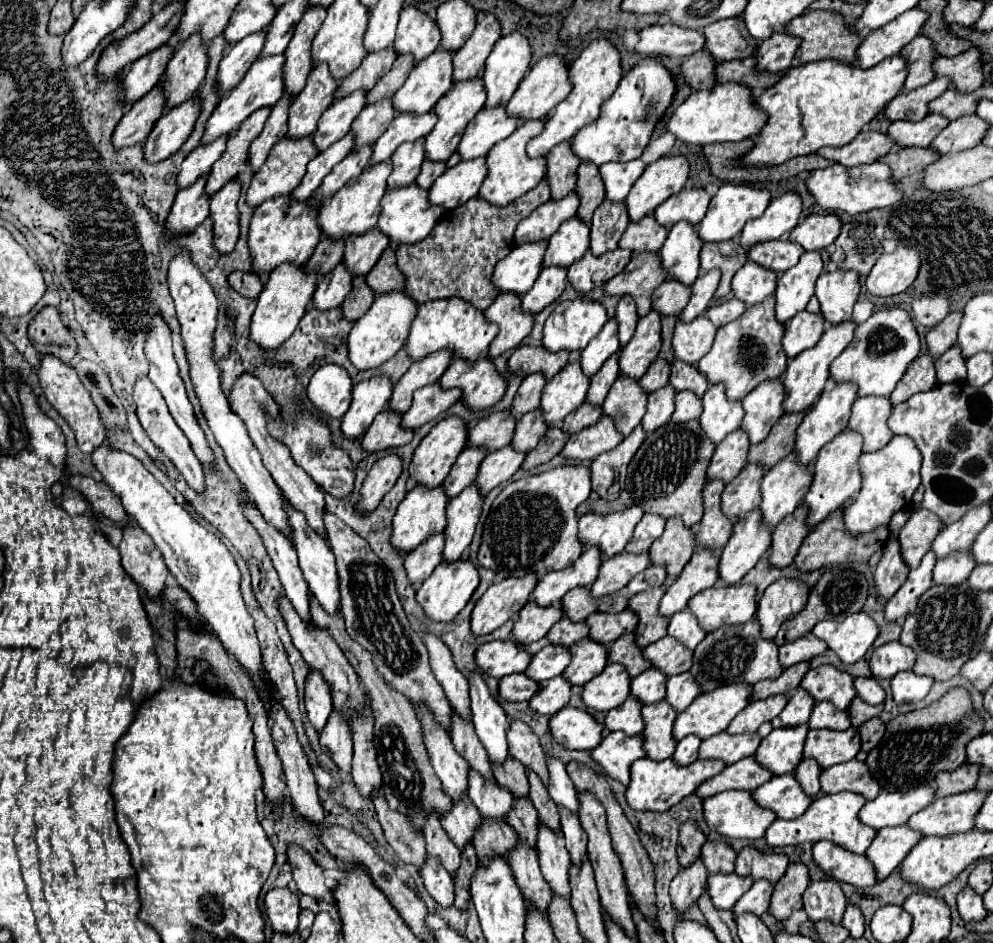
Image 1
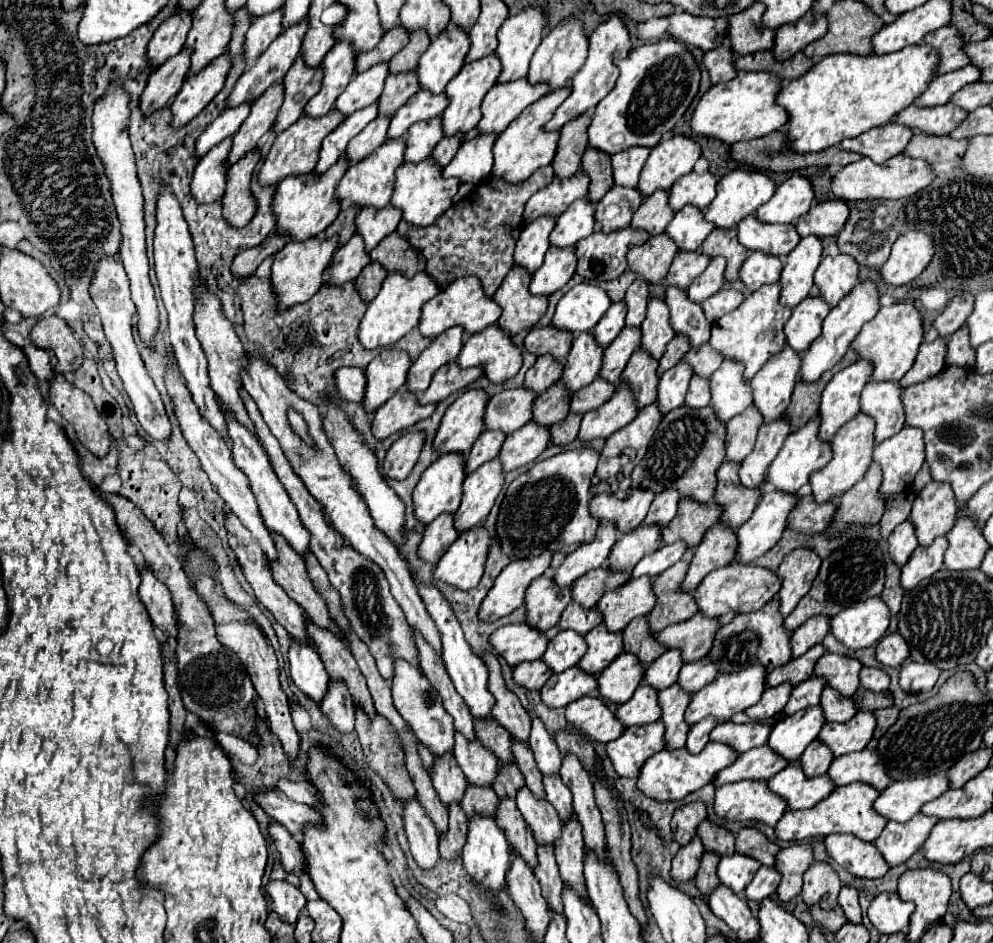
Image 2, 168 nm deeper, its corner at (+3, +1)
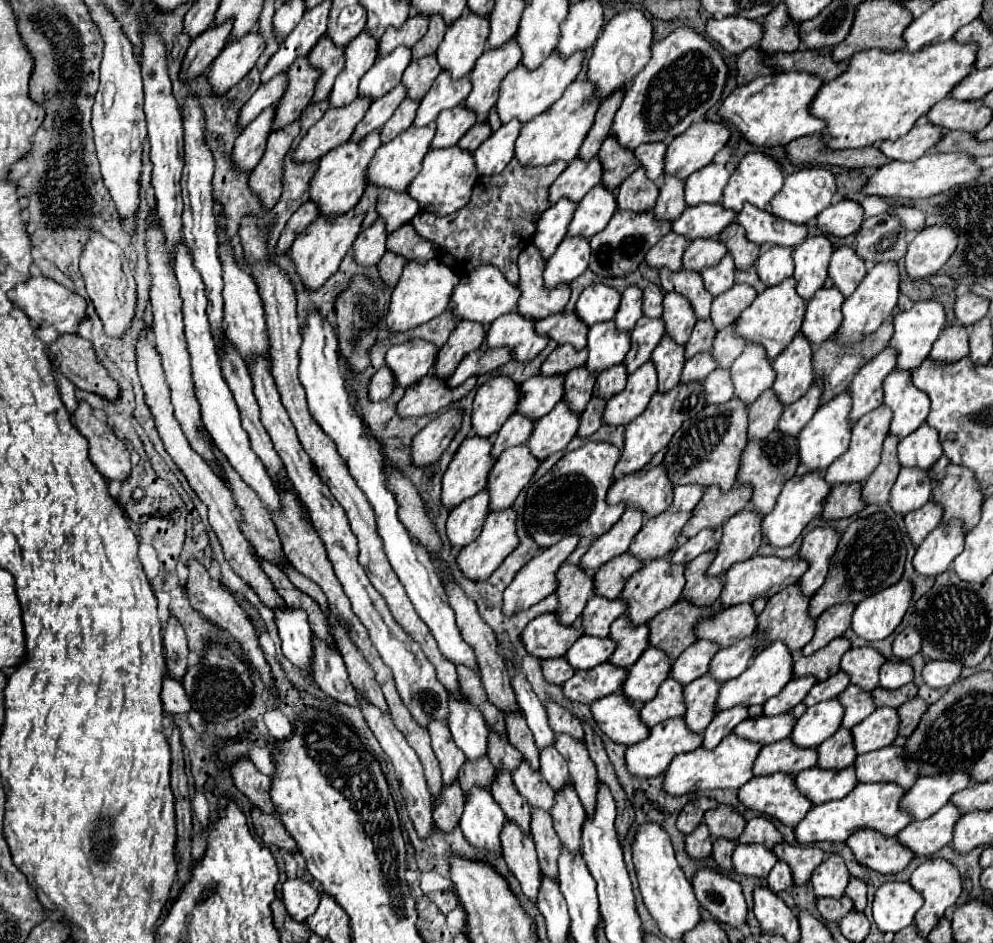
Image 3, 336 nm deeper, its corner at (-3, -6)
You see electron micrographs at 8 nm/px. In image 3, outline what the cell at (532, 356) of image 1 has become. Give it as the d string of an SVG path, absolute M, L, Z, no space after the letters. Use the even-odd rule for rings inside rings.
M557 313L557 315L551 315L551 317L537 321L535 331L537 331L537 335L553 339L557 345L569 343L579 351L587 343L587 331L589 329L583 321L577 319L575 313L569 313L569 315Z

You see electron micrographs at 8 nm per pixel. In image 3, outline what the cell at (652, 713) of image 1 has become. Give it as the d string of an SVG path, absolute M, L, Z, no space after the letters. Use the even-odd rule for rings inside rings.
M703 675L701 679L695 679L693 683L683 687L683 703L685 703L683 719L689 731L701 735L715 717L715 713L711 711L711 703L715 703L715 691L719 691L719 685L713 683L709 675Z

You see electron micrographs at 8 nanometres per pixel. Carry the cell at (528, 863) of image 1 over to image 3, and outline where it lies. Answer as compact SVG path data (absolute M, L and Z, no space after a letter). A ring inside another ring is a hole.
M507 771L495 773L491 795L503 809L507 821L515 823L523 833L531 831L531 807L527 807L527 801L521 799L521 795L515 791L511 773Z

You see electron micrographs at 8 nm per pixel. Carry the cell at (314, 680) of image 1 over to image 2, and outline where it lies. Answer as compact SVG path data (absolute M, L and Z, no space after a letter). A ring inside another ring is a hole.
M291 640L287 656L289 656L289 672L295 686L315 702L321 702L321 698L327 692L329 676L317 650L309 644L297 644L297 640Z

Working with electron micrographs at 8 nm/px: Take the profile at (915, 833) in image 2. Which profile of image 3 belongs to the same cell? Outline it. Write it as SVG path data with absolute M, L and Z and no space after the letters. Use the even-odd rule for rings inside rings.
M947 803L945 807L941 807L939 813L931 815L929 819L909 823L905 829L899 831L897 839L915 857L933 855L951 841L951 831L959 817L961 815L959 811L955 811L955 805Z

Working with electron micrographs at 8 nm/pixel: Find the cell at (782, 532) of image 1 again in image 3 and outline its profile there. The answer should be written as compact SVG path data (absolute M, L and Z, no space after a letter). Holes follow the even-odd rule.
M861 485L859 487L833 487L829 497L823 503L821 517L825 521L833 521L833 519L847 519L847 517L857 515L863 509L859 495L861 495Z

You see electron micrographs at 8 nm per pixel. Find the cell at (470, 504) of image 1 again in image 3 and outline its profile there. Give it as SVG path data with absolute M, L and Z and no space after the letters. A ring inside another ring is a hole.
M527 445L511 447L503 451L489 471L487 493L489 493L489 511L503 511L511 507L519 491L529 483L533 473L537 471L539 461L529 455Z

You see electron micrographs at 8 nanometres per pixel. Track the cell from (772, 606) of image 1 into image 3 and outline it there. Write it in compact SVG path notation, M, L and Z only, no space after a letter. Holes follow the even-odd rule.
M817 527L803 537L797 557L809 563L807 573L799 581L801 593L805 597L813 597L815 591L823 585L837 543L839 543L839 535L829 527Z

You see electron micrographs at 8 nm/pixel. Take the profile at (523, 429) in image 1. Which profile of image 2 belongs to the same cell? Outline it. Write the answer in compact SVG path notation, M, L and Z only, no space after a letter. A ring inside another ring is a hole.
M555 382L533 402L533 420L551 426L569 414L569 402L571 396L565 396L565 388Z

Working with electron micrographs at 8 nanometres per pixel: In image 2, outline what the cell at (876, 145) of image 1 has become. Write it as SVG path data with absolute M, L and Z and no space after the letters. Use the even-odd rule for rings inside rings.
M891 122L881 128L867 130L857 138L843 140L841 148L851 150L851 152L859 152L861 156L867 156L873 162L881 164L881 162L901 154L913 134L915 134L913 128L905 128L897 122Z

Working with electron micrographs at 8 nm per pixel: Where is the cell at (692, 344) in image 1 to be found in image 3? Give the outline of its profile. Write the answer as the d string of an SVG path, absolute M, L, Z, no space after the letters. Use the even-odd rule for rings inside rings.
M667 269L659 271L661 277L661 289L671 293L679 293L683 295L693 311L695 317L699 321L709 319L709 307L711 307L711 295L707 295L707 291L703 289L703 281L699 279L699 273L689 273L689 271L679 271L679 273L671 273Z

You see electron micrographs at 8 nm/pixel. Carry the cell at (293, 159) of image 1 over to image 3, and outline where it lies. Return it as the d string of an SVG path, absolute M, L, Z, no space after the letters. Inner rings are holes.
M357 97L347 107L339 107L339 111L327 109L323 119L319 119L299 141L291 159L295 163L315 163L331 149L349 141L351 131L363 119L369 105L371 105L369 99Z

